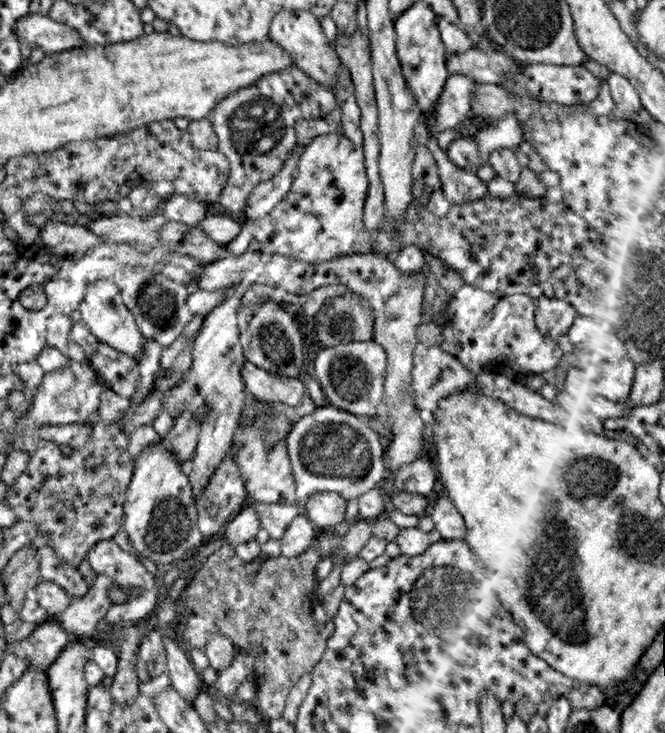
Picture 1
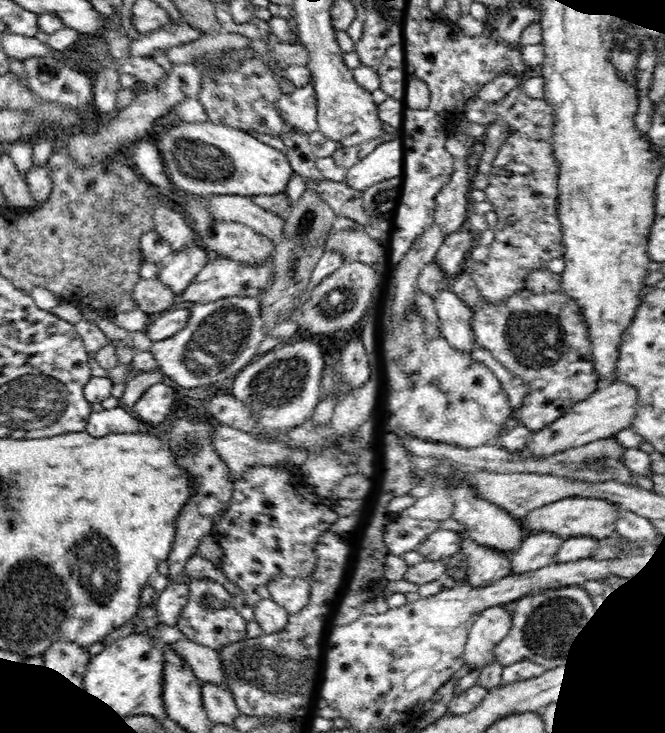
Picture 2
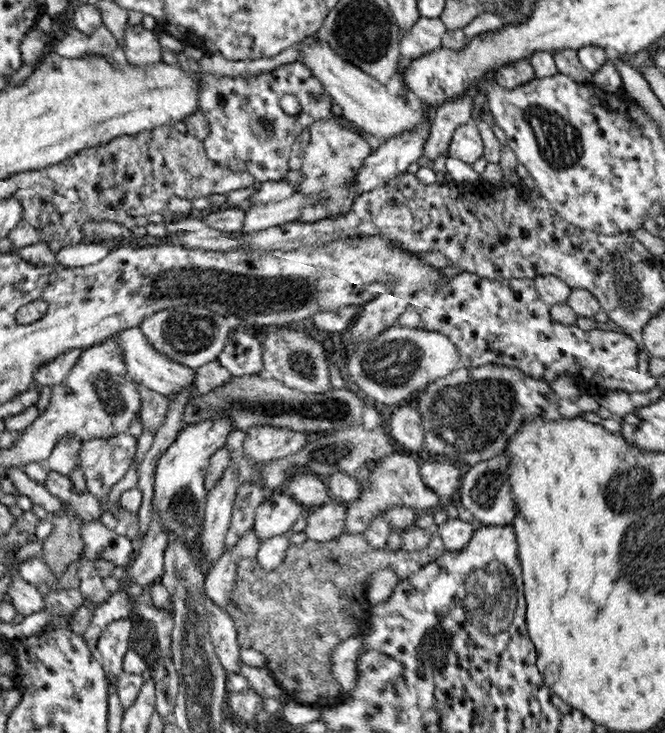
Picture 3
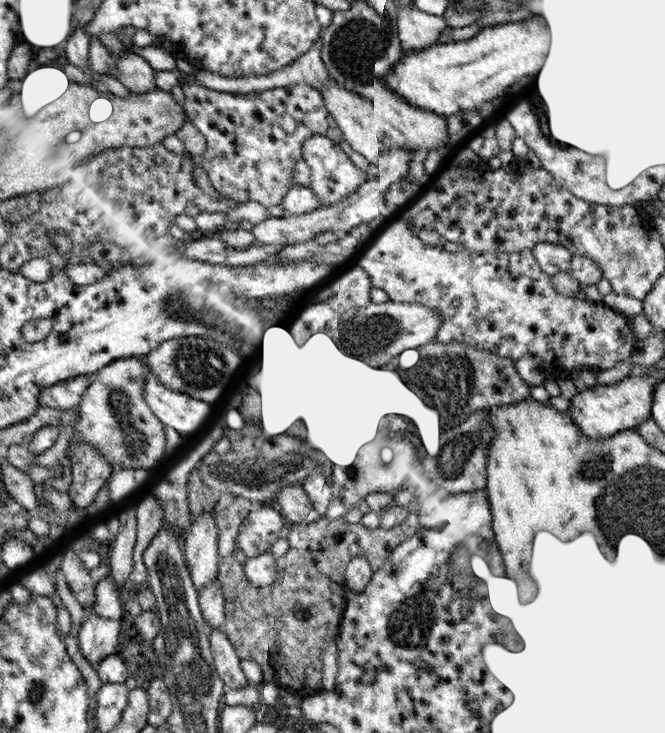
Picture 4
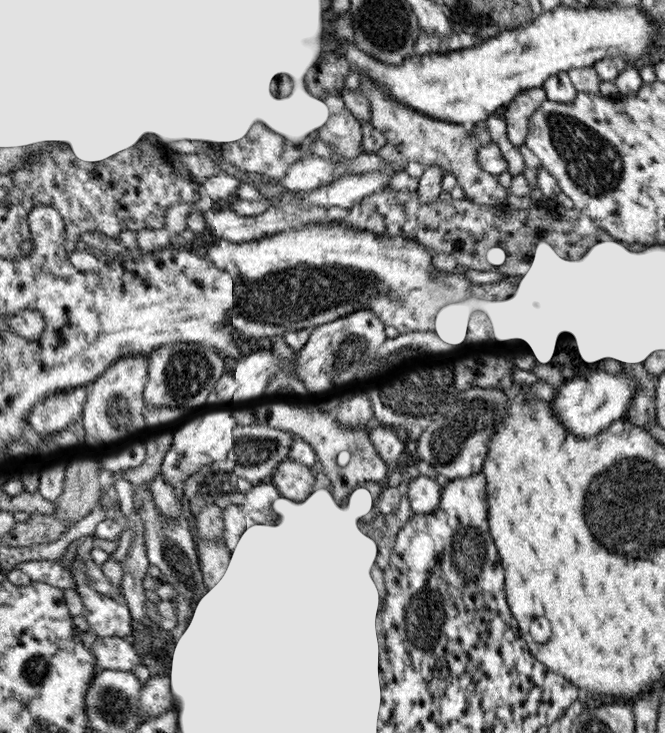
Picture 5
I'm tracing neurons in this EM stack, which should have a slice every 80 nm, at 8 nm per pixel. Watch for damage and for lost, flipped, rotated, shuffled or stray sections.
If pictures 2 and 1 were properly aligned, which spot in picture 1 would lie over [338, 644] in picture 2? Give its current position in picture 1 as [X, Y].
[596, 222]

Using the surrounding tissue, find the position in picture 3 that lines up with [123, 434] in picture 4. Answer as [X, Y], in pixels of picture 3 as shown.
[103, 405]

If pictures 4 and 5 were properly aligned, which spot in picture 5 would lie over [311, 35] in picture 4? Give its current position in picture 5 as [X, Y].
[332, 3]

